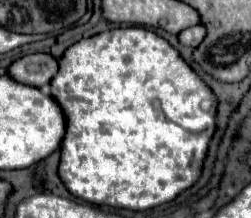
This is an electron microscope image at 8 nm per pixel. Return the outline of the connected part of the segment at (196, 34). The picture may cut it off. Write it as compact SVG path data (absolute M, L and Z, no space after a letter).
M198 24L198 26L190 26L190 28L186 28L186 30L182 30L180 34L178 34L178 42L182 44L182 46L192 46L192 48L196 48L202 40L204 40L204 26L202 24Z

